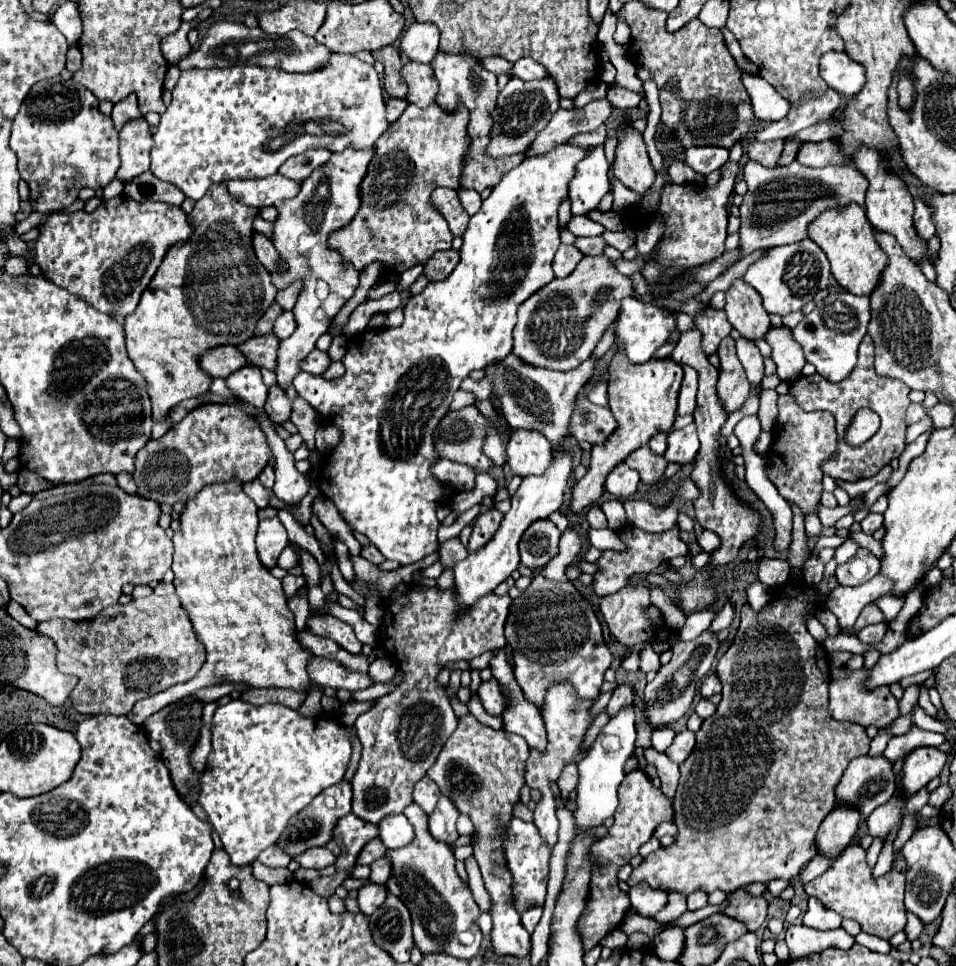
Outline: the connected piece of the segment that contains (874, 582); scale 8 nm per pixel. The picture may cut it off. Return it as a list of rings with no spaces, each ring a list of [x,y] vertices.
[[[881,576],[871,578],[865,584],[859,586],[837,586],[831,590],[831,594],[825,600],[825,606],[837,616],[839,626],[845,628],[845,632],[851,632],[851,626],[855,624],[859,612],[865,604],[875,602],[879,596],[885,596],[889,590],[889,582]]]

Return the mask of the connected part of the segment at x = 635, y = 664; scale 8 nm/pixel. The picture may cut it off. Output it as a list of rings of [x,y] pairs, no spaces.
[[[641,642],[631,647],[631,654],[622,661],[621,666],[627,671],[639,670],[639,652],[650,645],[649,642]]]

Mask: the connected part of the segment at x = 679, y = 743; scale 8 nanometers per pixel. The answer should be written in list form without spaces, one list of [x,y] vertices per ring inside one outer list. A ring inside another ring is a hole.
[[[685,730],[685,732],[679,732],[679,734],[675,736],[673,744],[665,750],[665,754],[667,754],[673,762],[681,764],[683,760],[687,760],[687,756],[689,756],[691,750],[693,750],[693,746],[695,746],[695,734],[693,734],[691,730]]]

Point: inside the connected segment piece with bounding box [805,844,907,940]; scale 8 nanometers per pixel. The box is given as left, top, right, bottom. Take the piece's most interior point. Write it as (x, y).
(877, 906)

